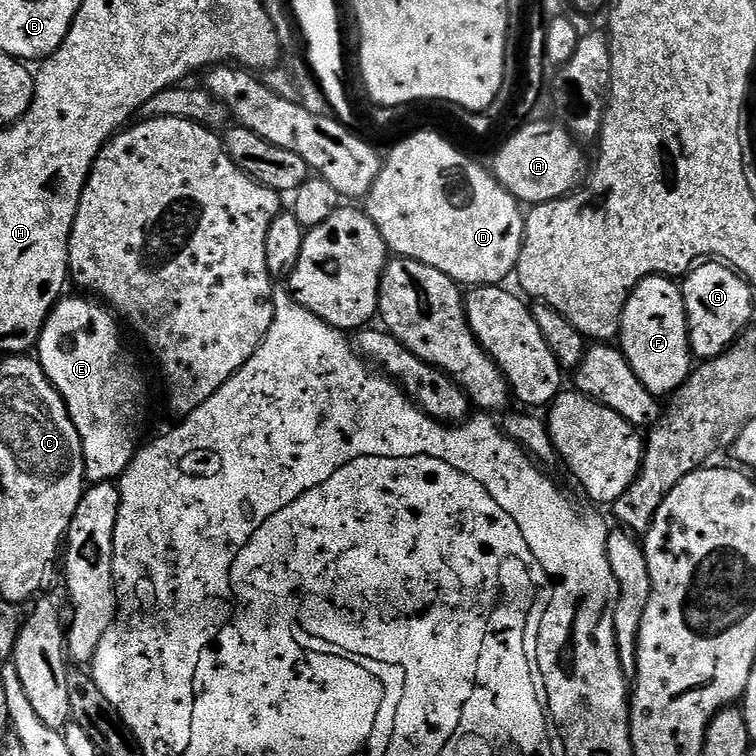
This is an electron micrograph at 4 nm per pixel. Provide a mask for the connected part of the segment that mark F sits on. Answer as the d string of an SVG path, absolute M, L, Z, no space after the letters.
M648 276L630 294L620 319L618 347L628 364L638 374L638 382L657 398L671 397L685 384L694 367L692 349L688 347L688 319L684 294L675 279Z

